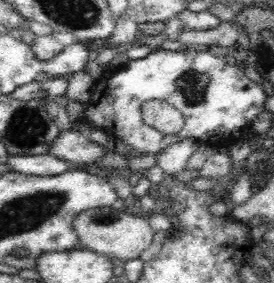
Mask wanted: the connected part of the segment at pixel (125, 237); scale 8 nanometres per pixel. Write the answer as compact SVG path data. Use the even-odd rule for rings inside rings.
M110 205L81 211L73 219L73 230L76 232L77 241L82 243L82 249L90 249L108 258L118 257L118 263L121 264L137 259L148 248L155 233L148 224L148 217L133 214L128 207L113 210Z

